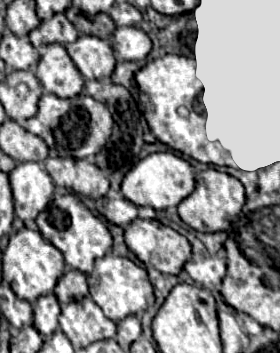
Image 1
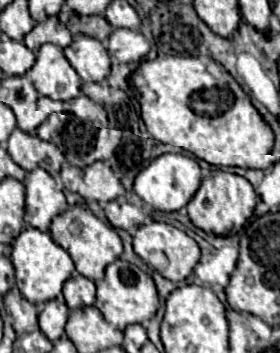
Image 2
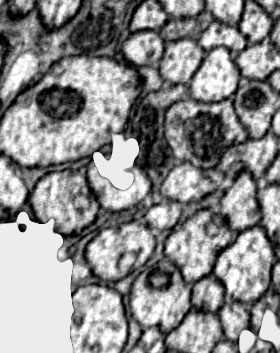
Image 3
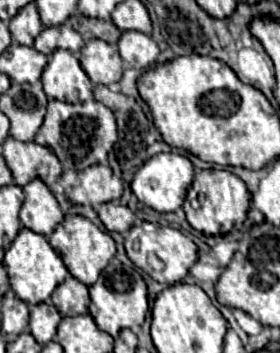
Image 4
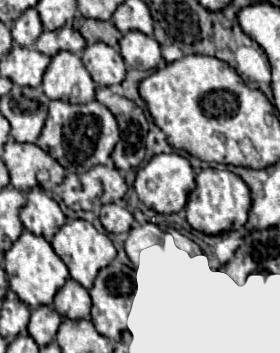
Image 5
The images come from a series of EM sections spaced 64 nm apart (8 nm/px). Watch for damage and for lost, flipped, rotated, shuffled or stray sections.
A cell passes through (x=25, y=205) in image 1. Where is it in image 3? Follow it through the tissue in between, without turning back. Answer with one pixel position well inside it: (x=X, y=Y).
(x=239, y=210)

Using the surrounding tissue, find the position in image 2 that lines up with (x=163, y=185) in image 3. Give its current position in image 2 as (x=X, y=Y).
(x=123, y=186)

